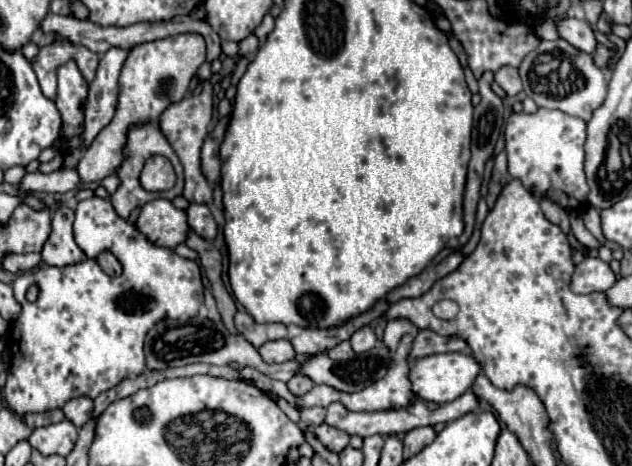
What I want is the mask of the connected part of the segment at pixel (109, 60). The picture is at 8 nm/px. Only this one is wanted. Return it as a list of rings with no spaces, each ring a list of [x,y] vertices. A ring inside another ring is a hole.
[[[113,47],[99,61],[97,75],[89,85],[81,149],[87,149],[93,143],[97,133],[101,133],[105,125],[109,125],[109,121],[117,111],[117,101],[119,101],[117,77],[123,69],[125,59],[127,59],[127,51]]]

